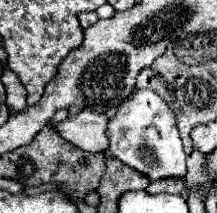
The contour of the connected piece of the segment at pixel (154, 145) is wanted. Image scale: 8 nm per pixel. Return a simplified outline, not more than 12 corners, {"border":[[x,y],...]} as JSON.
{"border":[[136,90],[108,122],[110,154],[150,180],[186,176],[174,114]]}

